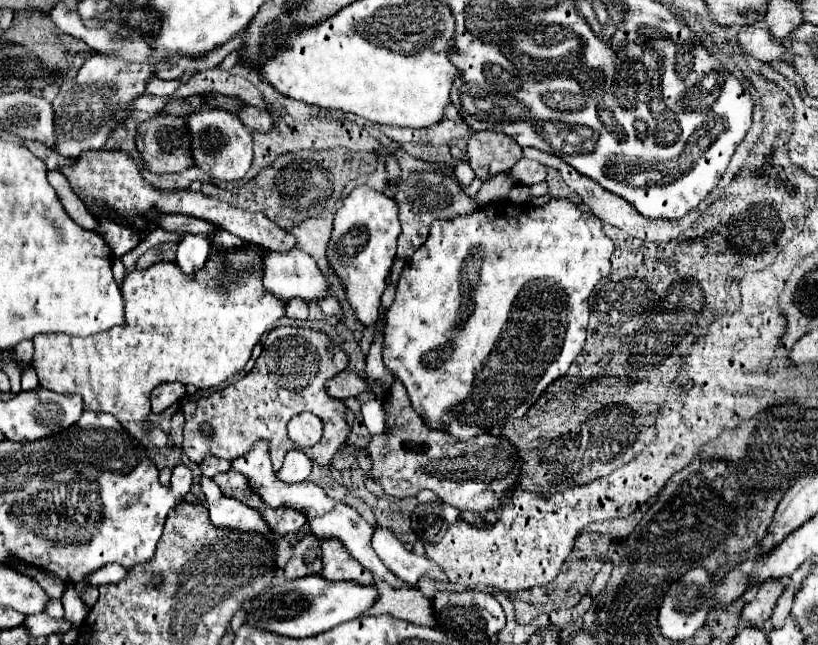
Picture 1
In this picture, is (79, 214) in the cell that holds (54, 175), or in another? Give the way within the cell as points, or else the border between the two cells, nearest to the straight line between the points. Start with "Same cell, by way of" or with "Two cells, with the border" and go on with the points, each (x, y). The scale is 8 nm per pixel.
Same cell, by way of (69, 196)

